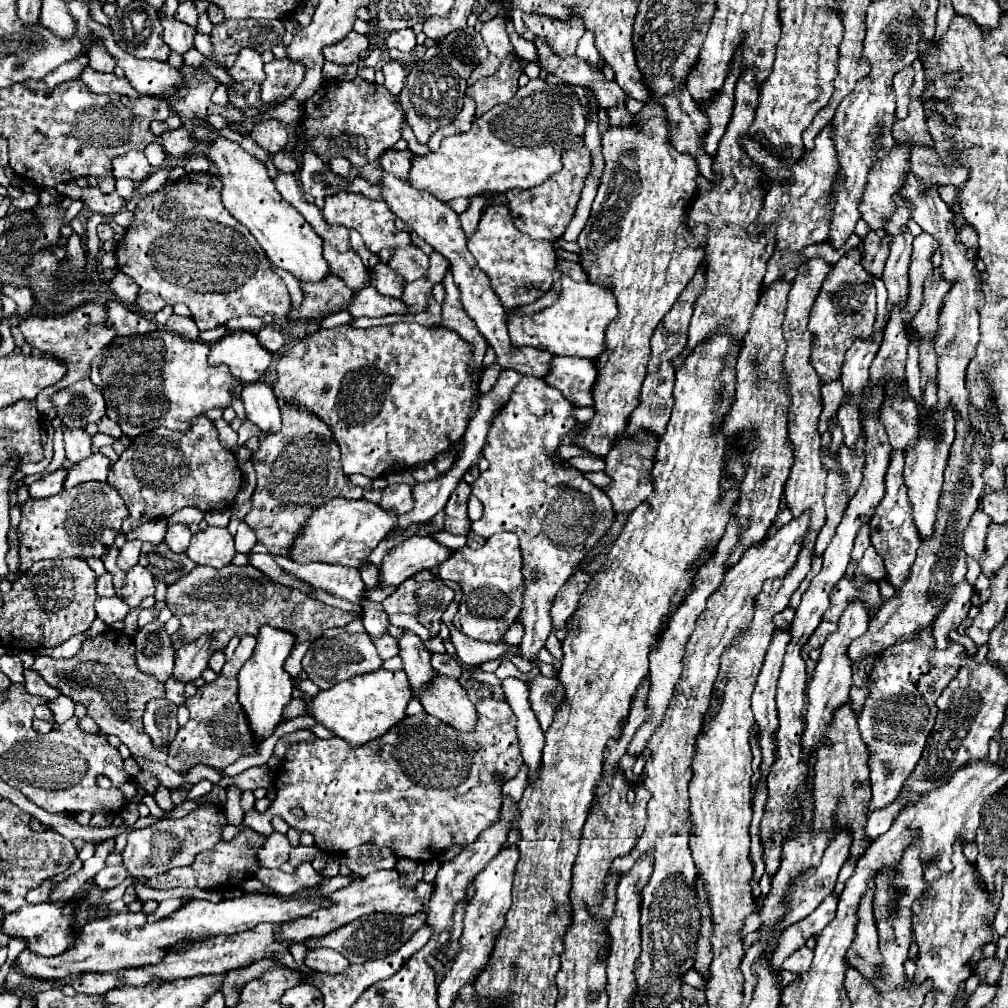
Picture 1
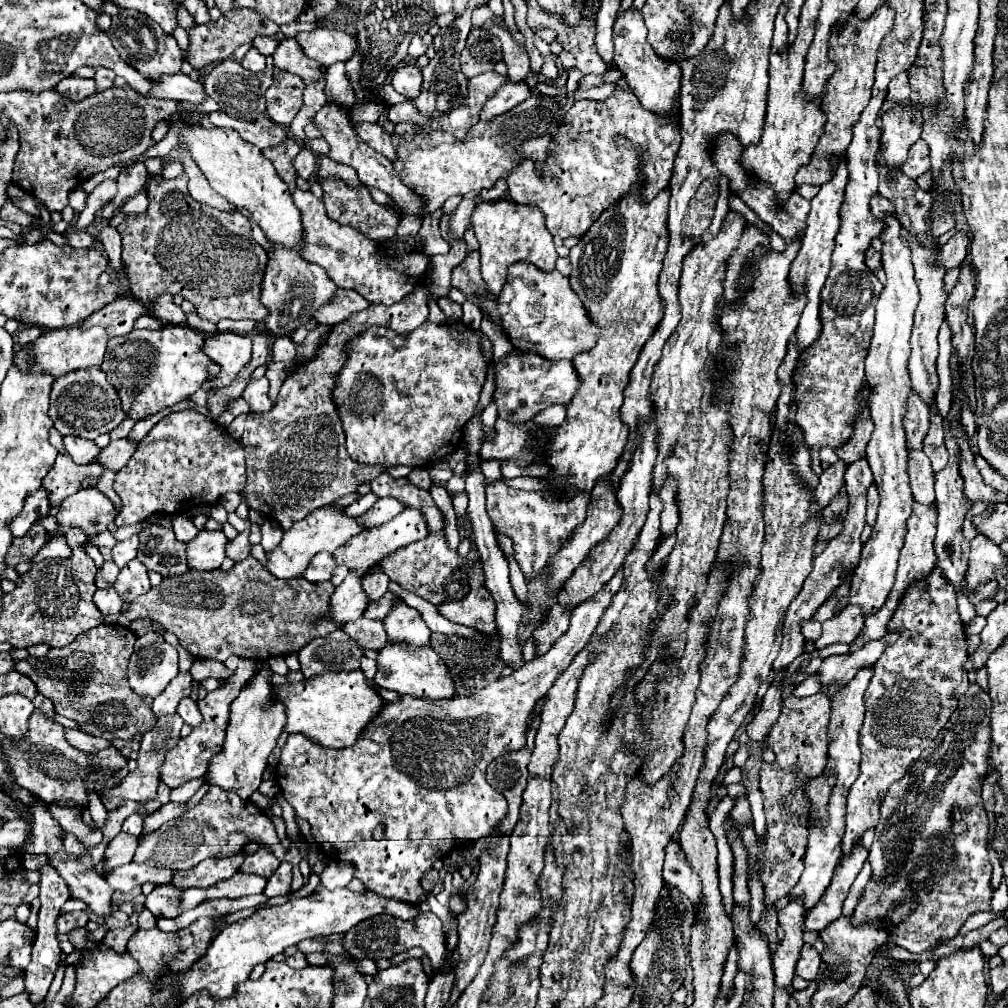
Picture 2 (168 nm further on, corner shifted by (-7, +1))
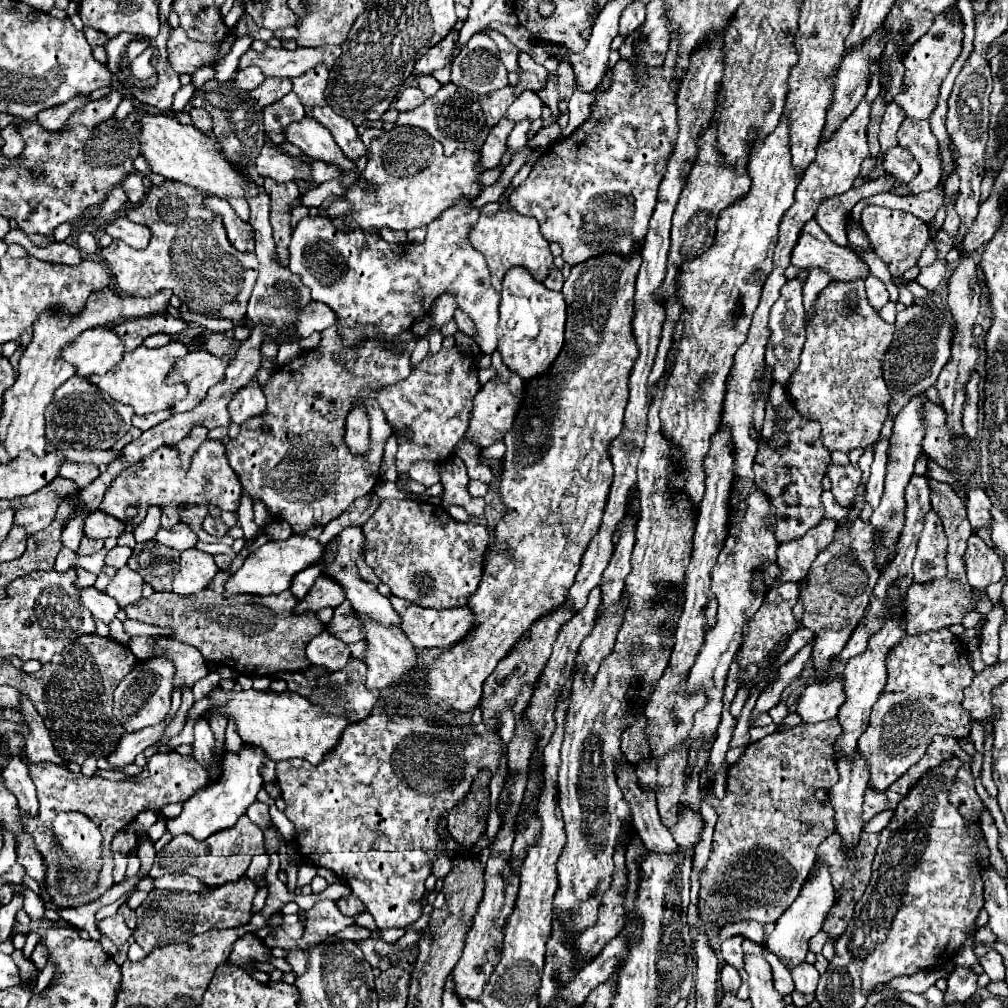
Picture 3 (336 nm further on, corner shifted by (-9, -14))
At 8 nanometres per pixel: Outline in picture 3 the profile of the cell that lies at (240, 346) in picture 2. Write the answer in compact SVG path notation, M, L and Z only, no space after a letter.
M190 352L188 356L178 358L166 380L170 380L170 384L178 384L178 382L186 384L188 394L178 404L172 404L170 410L178 414L198 406L206 396L208 388L212 388L222 380L228 362L230 362L228 356L218 358L208 352Z

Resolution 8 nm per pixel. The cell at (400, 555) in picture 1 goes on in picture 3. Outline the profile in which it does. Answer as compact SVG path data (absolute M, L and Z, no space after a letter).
M322 632L314 640L310 640L306 656L312 666L320 666L328 672L334 672L346 664L350 650L342 640L336 640L330 632Z

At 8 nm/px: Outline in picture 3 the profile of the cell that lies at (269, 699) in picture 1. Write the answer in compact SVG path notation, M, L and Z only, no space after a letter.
M242 746L242 752L236 756L232 752L226 752L222 762L222 776L202 788L198 794L194 794L190 800L184 802L184 810L178 818L170 818L166 822L166 830L176 838L178 834L190 834L194 840L206 840L210 834L226 830L238 822L242 814L246 814L248 806L256 802L256 794L262 788L262 776L260 776L260 764L268 758L262 756L260 748Z

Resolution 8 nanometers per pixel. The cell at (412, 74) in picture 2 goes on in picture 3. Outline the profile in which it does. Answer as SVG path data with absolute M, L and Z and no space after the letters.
M406 88L406 90L402 92L402 96L396 100L396 108L398 108L400 112L412 110L412 108L420 106L424 100L426 100L426 96L424 96L418 88Z

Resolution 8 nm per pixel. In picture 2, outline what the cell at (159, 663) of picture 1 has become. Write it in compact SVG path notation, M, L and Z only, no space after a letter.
M158 633L138 637L128 663L128 681L138 695L160 695L178 675L178 651Z

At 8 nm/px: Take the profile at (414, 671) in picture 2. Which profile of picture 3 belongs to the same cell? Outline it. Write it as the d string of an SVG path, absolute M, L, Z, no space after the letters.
M354 610L354 618L360 622L360 628L364 632L364 642L368 644L368 650L366 650L366 656L364 656L364 662L368 666L366 688L370 688L370 690L384 690L384 688L400 684L404 672L414 668L414 662L416 662L414 646L410 644L410 640L402 634L400 628L382 626L382 624L378 624L378 620L374 620L372 616L366 616L364 612Z

